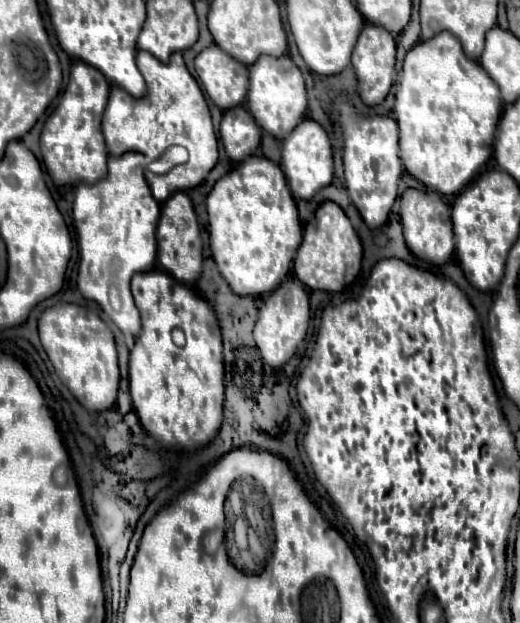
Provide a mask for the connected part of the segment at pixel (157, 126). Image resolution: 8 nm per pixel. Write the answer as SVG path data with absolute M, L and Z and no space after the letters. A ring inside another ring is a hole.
M138 51L136 65L142 77L146 79L146 87L148 87L146 95L140 99L134 99L122 87L112 87L108 107L102 119L102 131L104 131L104 139L110 155L140 151L144 153L148 165L160 159L164 151L168 151L174 145L182 145L188 149L190 159L182 165L172 167L168 173L158 175L148 167L144 169L144 175L152 189L154 199L162 203L172 193L182 189L192 189L204 181L208 171L218 161L218 141L214 135L210 109L206 105L202 89L186 69L182 53L174 53L174 57L170 57L170 65L162 65L162 61L154 61L150 53Z

